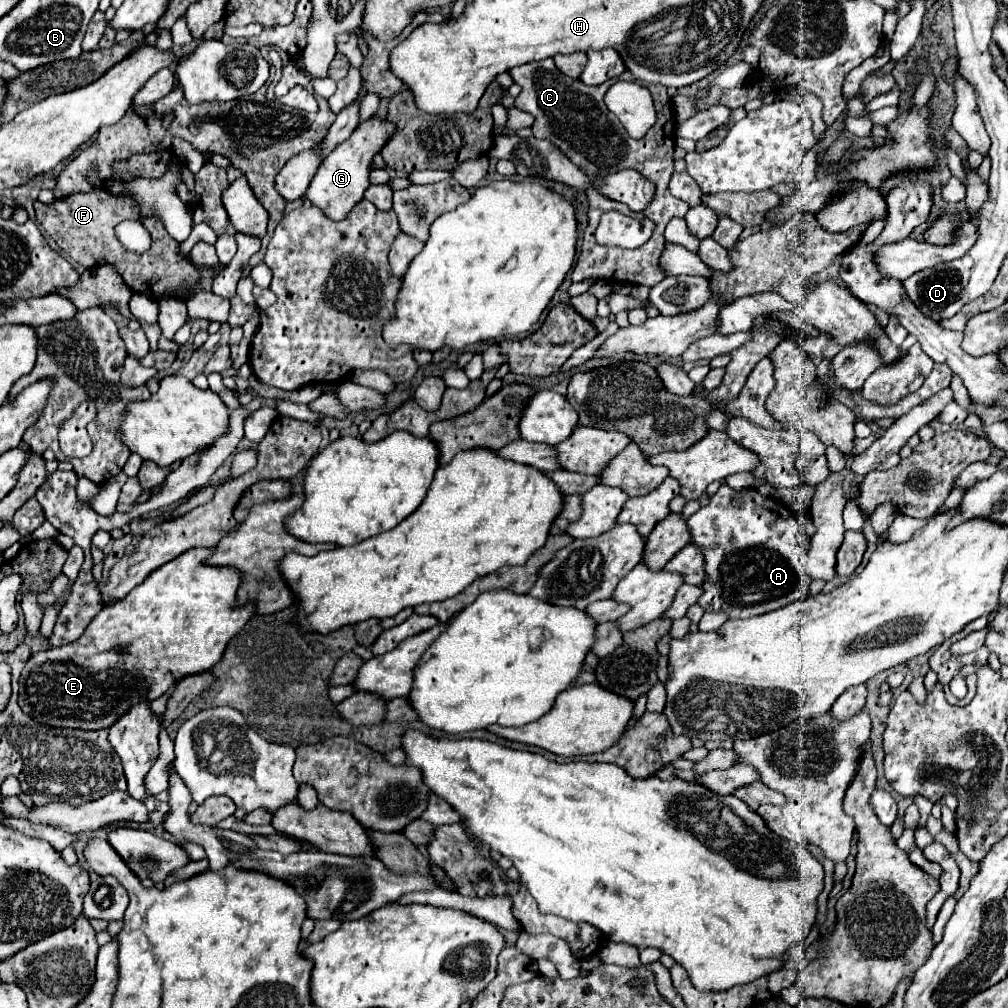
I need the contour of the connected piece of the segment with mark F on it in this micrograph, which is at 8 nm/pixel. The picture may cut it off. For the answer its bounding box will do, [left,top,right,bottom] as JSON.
[35,186,201,300]

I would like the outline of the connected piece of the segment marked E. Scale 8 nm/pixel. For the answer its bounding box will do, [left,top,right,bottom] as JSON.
[19,548,255,730]

